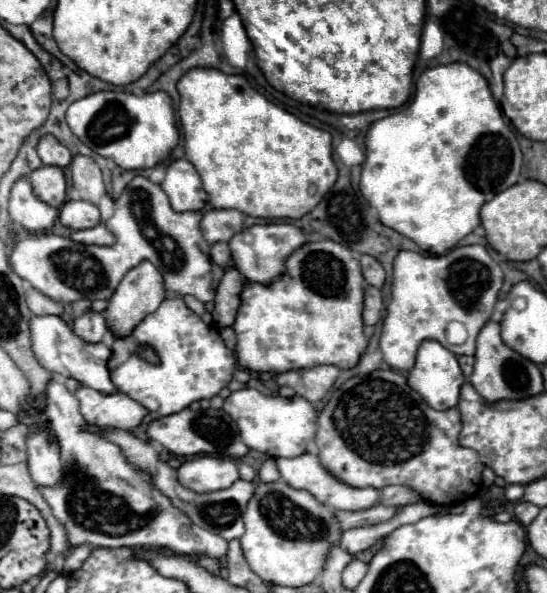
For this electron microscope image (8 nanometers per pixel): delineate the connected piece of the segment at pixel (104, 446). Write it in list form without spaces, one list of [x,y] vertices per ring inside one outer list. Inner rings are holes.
[[[51,378],[45,388],[45,404],[49,424],[59,438],[65,476],[57,486],[39,490],[49,502],[55,518],[65,526],[71,546],[155,546],[173,550],[175,554],[211,556],[215,560],[227,554],[227,540],[191,524],[187,514],[175,508],[167,496],[151,486],[151,480],[143,472],[125,460],[119,446],[83,430],[87,422],[79,412],[77,398],[65,384]]]

